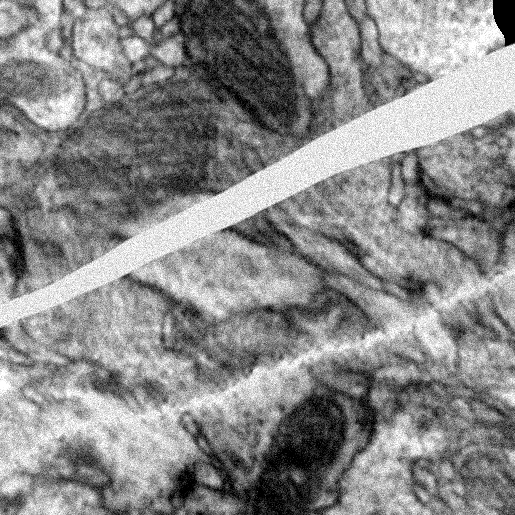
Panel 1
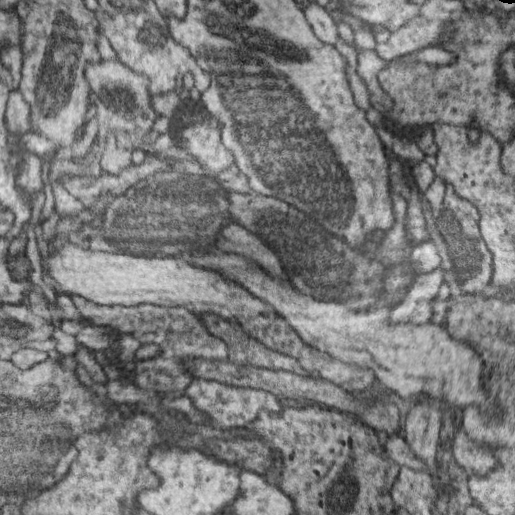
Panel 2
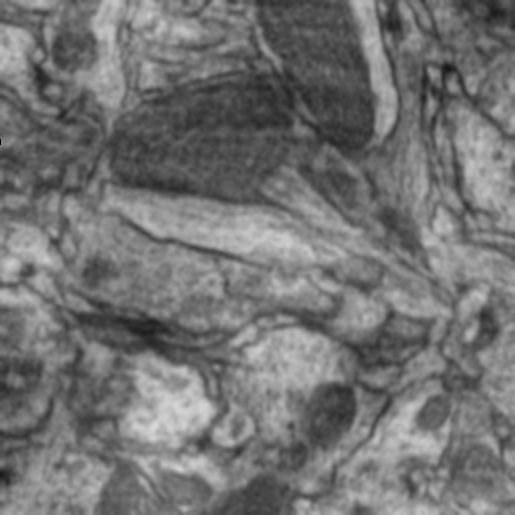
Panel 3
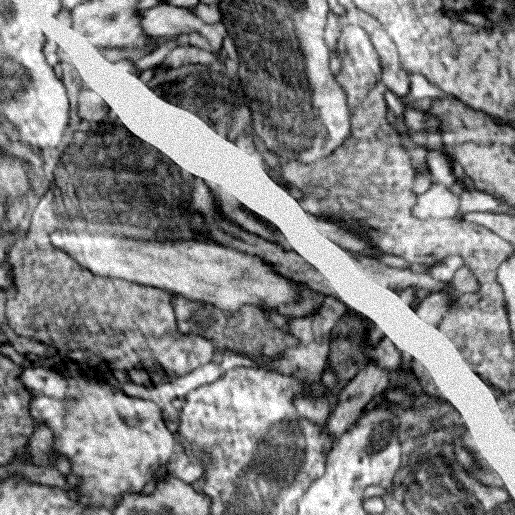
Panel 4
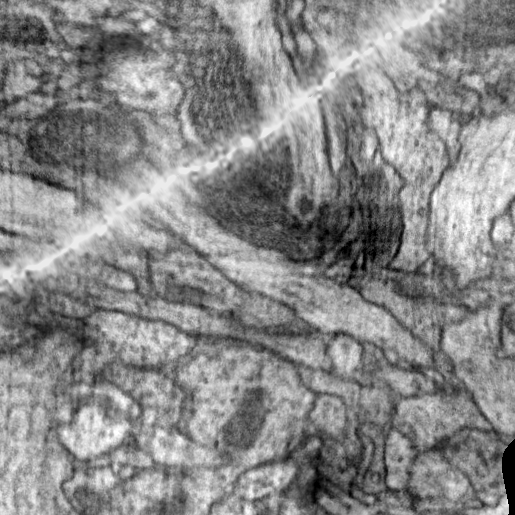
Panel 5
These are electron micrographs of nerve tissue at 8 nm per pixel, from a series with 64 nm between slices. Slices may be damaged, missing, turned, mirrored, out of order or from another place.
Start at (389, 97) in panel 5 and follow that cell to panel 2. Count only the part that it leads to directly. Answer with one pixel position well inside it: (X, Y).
(474, 172)

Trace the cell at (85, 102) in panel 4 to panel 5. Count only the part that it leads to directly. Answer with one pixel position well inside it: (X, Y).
(22, 76)

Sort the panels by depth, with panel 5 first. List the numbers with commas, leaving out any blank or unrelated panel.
5, 2, 3, 4, 1

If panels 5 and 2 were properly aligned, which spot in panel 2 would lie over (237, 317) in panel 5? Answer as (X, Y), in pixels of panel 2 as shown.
(316, 381)

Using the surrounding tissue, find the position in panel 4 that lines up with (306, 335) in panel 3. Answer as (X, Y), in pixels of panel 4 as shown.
(260, 375)

